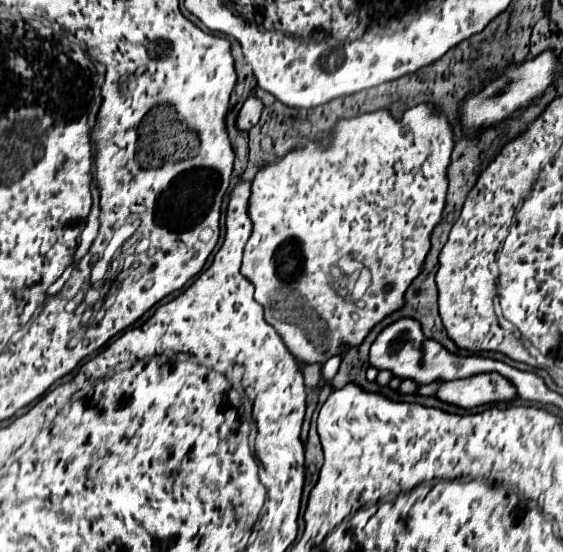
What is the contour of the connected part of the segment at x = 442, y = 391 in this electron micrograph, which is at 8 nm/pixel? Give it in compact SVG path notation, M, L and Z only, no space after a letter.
M489 372L443 382L437 390L437 398L461 408L475 408L491 402L509 402L517 398L517 390L499 372Z

